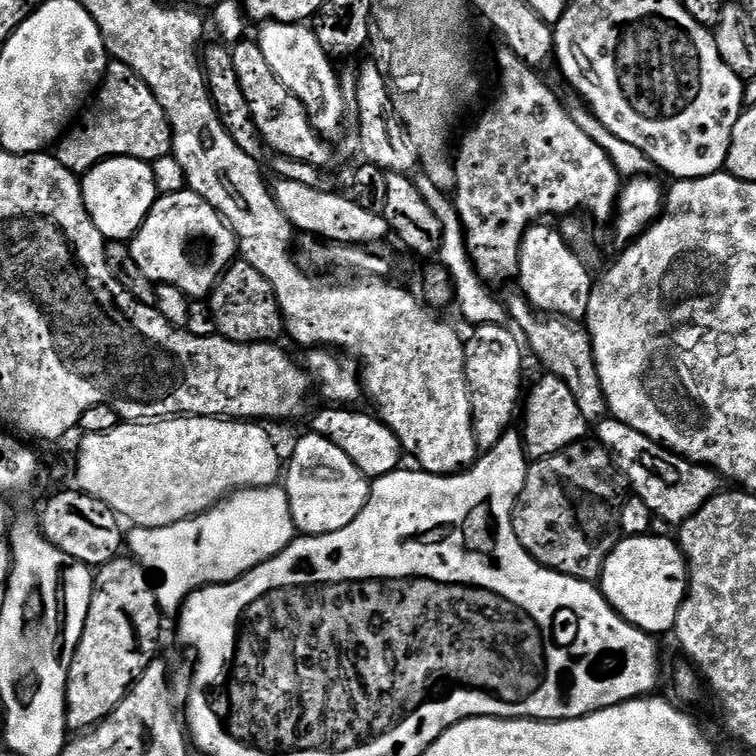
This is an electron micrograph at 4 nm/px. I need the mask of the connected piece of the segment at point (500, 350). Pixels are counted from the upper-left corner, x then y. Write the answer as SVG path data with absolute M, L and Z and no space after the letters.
M481 324L471 331L472 337L467 337L464 346L466 382L470 390L470 406L474 418L474 438L481 450L487 450L498 446L498 442L513 427L512 419L515 416L517 419L521 411L522 397L526 392L525 349L522 347L521 337L511 327L503 324Z

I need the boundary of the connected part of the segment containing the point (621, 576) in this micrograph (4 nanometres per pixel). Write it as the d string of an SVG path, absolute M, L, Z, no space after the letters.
M624 536L606 558L598 587L614 611L649 634L671 633L678 610L688 595L688 560L679 543L668 536Z

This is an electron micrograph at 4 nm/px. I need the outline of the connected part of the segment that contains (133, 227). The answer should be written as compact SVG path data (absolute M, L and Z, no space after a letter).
M125 156L104 160L83 173L80 189L86 210L105 241L131 241L158 198L151 163Z

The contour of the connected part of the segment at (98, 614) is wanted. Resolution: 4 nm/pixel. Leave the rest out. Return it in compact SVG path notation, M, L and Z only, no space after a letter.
M121 554L115 560L99 565L94 576L90 610L82 630L82 638L72 655L68 671L68 727L73 733L87 732L101 724L126 698L134 682L157 659L156 643L160 640L162 613L156 604L156 590L149 574L131 555Z

